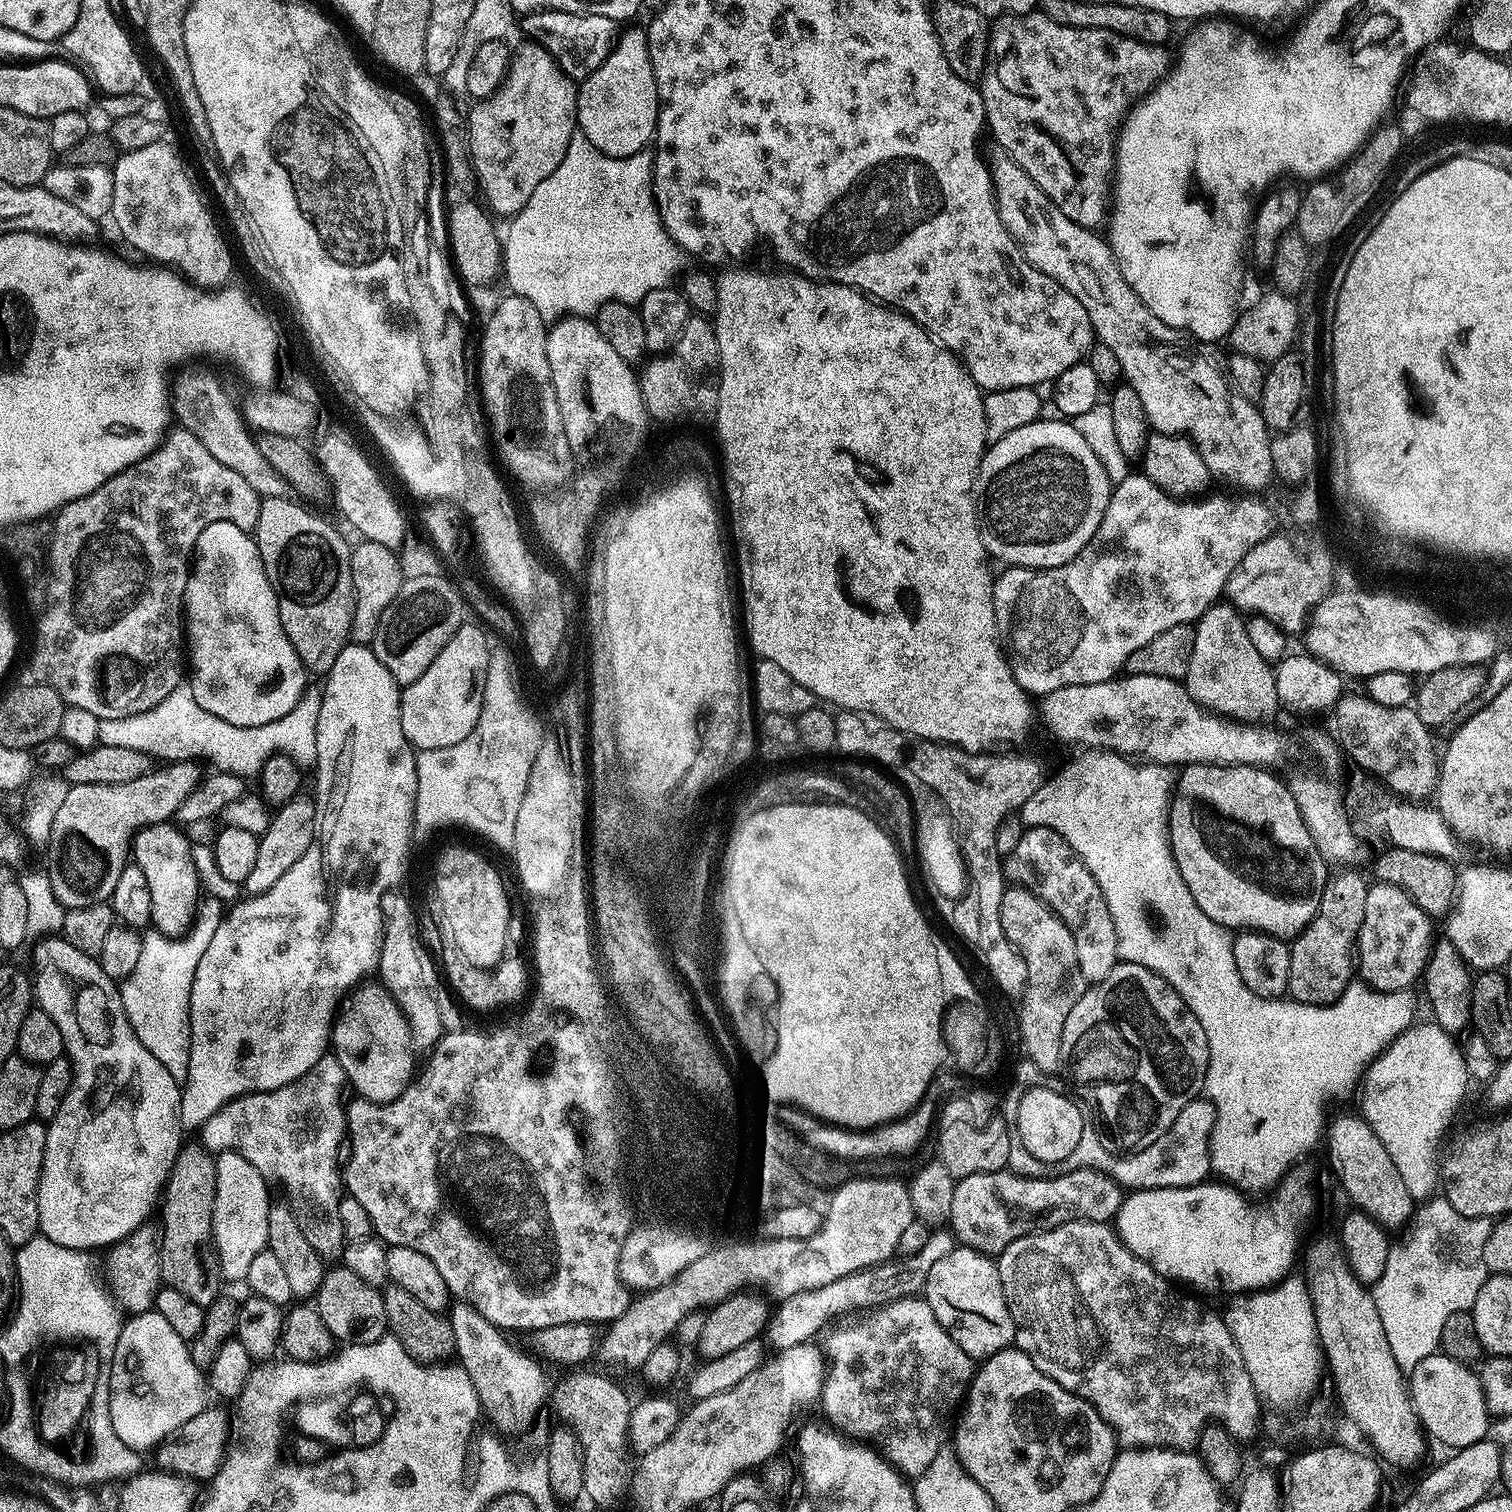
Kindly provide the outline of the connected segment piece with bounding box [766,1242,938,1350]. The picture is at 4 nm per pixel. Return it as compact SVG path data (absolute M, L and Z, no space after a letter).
M929 1242L922 1247L913 1256L903 1258L891 1258L881 1264L872 1265L869 1268L856 1271L848 1276L838 1278L826 1286L820 1286L810 1291L798 1292L793 1296L788 1296L777 1305L778 1310L773 1311L769 1317L769 1323L766 1329L767 1341L775 1345L775 1349L789 1348L796 1344L809 1343L816 1338L816 1334L832 1319L850 1312L858 1310L873 1310L884 1307L887 1304L892 1304L894 1301L911 1299L924 1289L926 1278L929 1277L930 1266L934 1266L938 1255L938 1249L935 1248L935 1243Z

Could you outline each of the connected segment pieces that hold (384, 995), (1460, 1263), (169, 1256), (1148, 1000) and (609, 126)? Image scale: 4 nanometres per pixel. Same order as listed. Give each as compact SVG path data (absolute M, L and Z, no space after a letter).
M379 983L357 987L339 1005L334 1017L330 1048L342 1066L347 1083L356 1087L357 1097L385 1104L397 1100L414 1079L411 1033L396 1000Z
M1429 1198L1415 1209L1407 1229L1408 1237L1401 1244L1393 1243L1388 1249L1386 1270L1373 1285L1372 1293L1379 1306L1383 1329L1394 1358L1402 1368L1411 1370L1420 1360L1439 1349L1443 1323L1452 1313L1471 1311L1478 1290L1490 1273L1483 1261L1483 1246L1490 1234L1493 1221L1486 1216L1463 1216L1443 1198Z
M185 1143L177 1154L174 1166L168 1174L168 1183L164 1185L162 1203L158 1208L160 1224L164 1227L158 1233L160 1279L167 1287L186 1294L186 1298L207 1309L216 1300L216 1288L208 1277L212 1206L216 1193L216 1162L213 1153L201 1143L195 1143Z
M1118 962L1106 978L1086 988L1066 1018L1062 1044L1071 1087L1090 1109L1102 1146L1111 1152L1137 1152L1158 1142L1170 1130L1174 1118L1204 1092L1208 1069L1206 1030L1202 1030L1202 1022L1194 1018L1181 996L1156 972L1141 964Z
M643 27L619 33L616 46L602 62L602 66L591 69L576 93L576 123L578 130L603 156L621 160L645 151L656 135L656 119L660 117L660 95L656 89L654 70L650 62L648 34Z

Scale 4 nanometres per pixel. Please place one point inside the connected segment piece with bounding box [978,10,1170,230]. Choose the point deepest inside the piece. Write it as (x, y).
(1054, 95)

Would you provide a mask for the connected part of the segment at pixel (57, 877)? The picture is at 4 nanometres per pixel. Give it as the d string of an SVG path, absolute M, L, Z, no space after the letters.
M195 759L191 760L178 760L175 762L165 763L162 767L155 772L149 770L144 776L138 777L133 781L122 782L121 784L73 784L66 796L66 802L59 807L58 814L54 814L53 826L50 828L49 840L46 843L46 851L48 850L48 867L46 873L49 878L50 886L53 888L53 898L63 905L65 909L70 908L85 908L86 906L94 906L95 904L103 904L111 901L114 894L114 886L118 886L118 878L122 874L124 865L129 863L130 849L133 847L136 839L136 833L142 828L149 828L151 824L162 824L171 821L176 815L176 811L182 802L185 802L186 796L191 791L195 790L196 784L202 779L202 771L200 772L200 764Z

